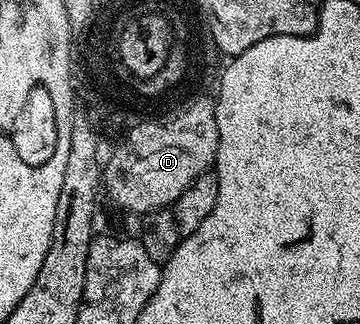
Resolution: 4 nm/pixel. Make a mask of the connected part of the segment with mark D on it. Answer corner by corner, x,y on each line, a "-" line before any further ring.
196,97
191,106
156,123
147,123
122,139
116,155
107,156
102,167
102,191
116,207
143,217
149,211
171,208
190,181
216,162
218,149
216,105
210,98

